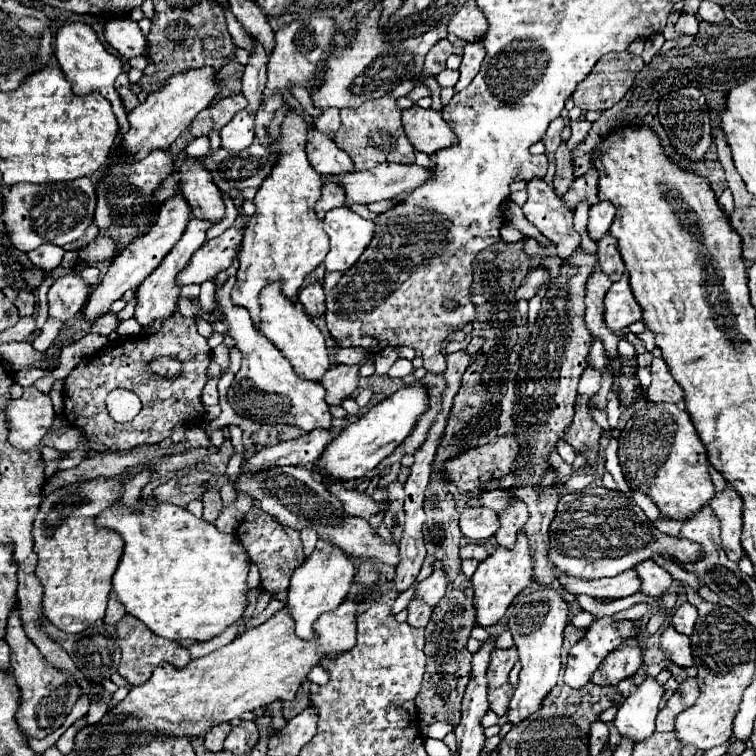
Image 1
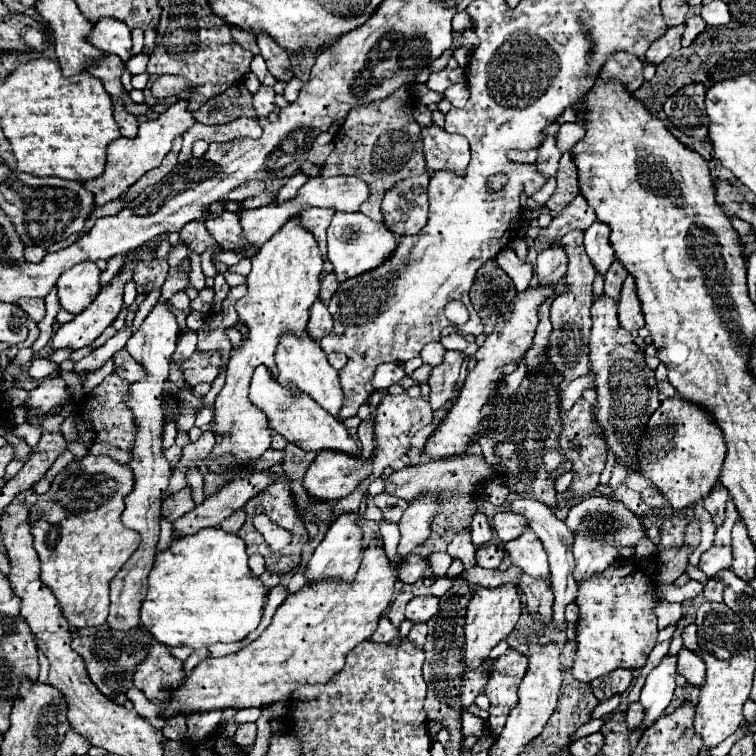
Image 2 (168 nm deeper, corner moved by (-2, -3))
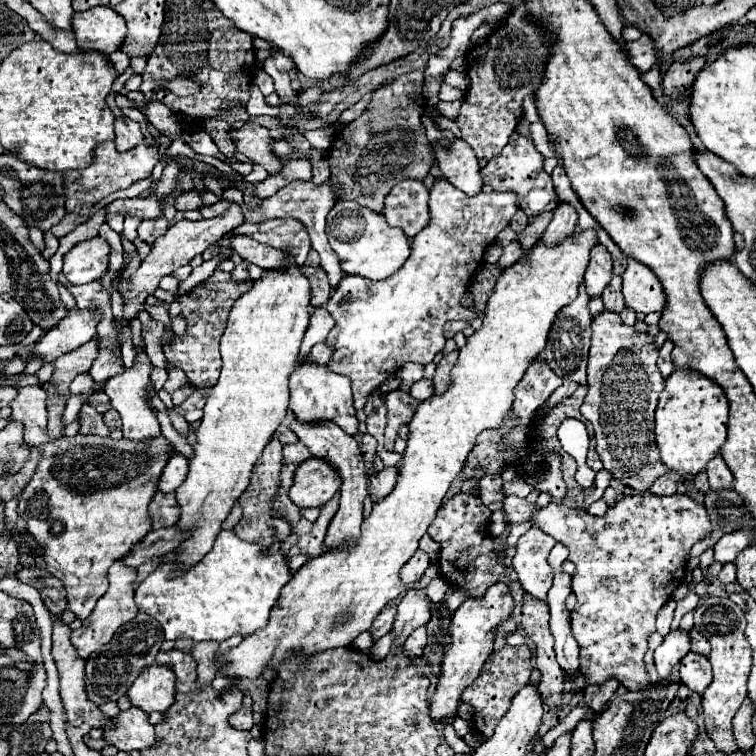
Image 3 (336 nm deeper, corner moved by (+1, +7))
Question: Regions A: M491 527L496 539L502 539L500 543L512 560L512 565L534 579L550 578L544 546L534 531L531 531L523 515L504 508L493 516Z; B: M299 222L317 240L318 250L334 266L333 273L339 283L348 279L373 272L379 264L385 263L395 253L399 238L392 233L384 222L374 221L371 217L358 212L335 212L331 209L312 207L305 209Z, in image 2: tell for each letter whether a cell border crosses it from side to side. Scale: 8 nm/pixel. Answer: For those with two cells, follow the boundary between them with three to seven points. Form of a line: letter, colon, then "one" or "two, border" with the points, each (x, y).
A: two, border (528, 528), (515, 538), (503, 545)
B: two, border (335, 212), (326, 229), (326, 256)

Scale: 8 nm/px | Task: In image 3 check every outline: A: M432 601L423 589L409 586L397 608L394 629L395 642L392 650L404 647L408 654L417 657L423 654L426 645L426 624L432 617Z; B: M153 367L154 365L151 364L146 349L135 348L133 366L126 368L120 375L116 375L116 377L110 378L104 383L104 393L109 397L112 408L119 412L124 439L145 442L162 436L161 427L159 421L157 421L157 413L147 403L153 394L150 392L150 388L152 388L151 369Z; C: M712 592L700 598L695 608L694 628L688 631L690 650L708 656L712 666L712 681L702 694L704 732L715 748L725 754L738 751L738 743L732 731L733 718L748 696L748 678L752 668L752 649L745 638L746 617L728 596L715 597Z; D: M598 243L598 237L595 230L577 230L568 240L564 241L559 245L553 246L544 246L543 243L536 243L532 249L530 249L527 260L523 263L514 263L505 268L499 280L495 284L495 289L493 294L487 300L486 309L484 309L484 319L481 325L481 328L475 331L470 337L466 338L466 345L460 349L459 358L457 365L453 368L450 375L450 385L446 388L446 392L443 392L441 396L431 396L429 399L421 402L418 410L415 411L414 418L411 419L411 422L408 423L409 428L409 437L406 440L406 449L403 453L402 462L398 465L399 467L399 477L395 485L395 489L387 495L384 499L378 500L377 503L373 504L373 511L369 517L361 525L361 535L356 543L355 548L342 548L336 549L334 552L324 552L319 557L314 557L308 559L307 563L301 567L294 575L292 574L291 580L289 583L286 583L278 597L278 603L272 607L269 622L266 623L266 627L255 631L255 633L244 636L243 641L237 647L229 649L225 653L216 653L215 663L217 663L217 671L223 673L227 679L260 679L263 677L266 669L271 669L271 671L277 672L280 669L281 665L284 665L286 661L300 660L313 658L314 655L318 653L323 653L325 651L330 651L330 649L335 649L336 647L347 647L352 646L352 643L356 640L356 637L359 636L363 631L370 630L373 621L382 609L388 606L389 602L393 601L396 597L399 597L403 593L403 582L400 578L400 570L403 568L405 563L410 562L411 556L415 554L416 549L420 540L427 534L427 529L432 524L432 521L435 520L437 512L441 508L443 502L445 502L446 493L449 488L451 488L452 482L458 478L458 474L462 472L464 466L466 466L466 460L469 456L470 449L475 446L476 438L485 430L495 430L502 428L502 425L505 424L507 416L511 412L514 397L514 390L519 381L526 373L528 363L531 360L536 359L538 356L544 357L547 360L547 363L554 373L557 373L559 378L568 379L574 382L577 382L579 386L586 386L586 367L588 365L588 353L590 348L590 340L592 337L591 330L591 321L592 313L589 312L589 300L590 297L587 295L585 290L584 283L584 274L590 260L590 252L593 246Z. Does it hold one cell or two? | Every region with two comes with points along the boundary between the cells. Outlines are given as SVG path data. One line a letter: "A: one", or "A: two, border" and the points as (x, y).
A: two, border (425, 626), (421, 625), (415, 628), (406, 637), (402, 646)
B: one
C: two, border (693, 628), (706, 639), (710, 647), (708, 655)
D: two, border (583, 280), (577, 286), (576, 297), (568, 304), (565, 304), (552, 320), (541, 355)

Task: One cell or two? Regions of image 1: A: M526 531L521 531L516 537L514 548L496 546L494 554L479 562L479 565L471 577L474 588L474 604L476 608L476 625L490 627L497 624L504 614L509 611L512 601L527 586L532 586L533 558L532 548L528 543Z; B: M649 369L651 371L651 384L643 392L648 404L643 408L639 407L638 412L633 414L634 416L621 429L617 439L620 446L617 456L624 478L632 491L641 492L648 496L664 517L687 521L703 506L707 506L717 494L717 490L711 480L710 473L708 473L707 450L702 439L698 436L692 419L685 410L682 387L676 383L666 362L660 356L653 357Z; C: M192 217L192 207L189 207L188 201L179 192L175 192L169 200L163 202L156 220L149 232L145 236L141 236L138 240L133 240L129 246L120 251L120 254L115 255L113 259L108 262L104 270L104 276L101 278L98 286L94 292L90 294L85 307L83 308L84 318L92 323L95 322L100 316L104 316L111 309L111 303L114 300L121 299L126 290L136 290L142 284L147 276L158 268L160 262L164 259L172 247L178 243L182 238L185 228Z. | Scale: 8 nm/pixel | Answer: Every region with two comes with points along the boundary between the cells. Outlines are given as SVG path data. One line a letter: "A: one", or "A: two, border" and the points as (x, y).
A: one
B: two, border (648, 401), (666, 401), (675, 403), (684, 409)
C: one

